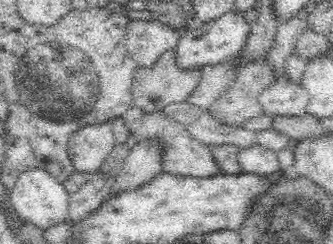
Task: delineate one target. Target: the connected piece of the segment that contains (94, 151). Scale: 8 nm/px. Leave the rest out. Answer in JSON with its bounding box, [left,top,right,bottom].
[68,121,116,172]

